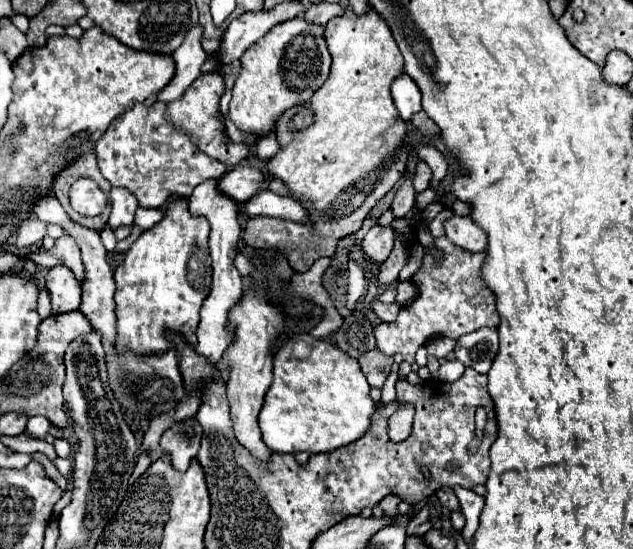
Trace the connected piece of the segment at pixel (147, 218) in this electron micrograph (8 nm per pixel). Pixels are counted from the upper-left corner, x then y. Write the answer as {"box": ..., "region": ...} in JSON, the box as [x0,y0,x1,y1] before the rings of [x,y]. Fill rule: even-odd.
{"box":[132,208,162,230],"region":[[[138,208],[136,210],[136,218],[134,218],[134,224],[132,226],[140,226],[142,230],[154,226],[158,220],[162,218],[162,212],[160,210],[146,210],[146,208]]]}

